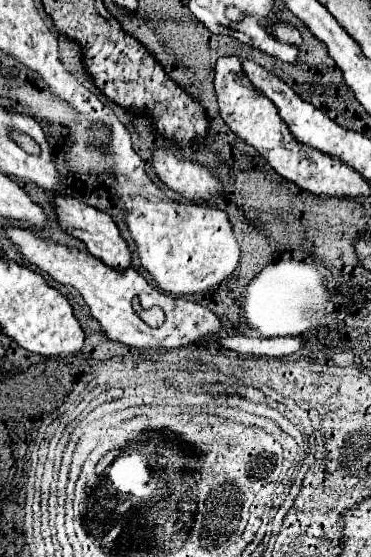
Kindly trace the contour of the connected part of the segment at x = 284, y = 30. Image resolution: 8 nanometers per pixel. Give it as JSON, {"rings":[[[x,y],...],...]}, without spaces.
{"rings":[[[276,21],[276,23],[272,23],[272,25],[268,27],[268,31],[272,31],[272,37],[276,37],[276,39],[282,41],[282,43],[296,45],[296,47],[302,43],[302,37],[300,37],[298,29],[290,27],[290,25],[284,23],[284,21]]]}

